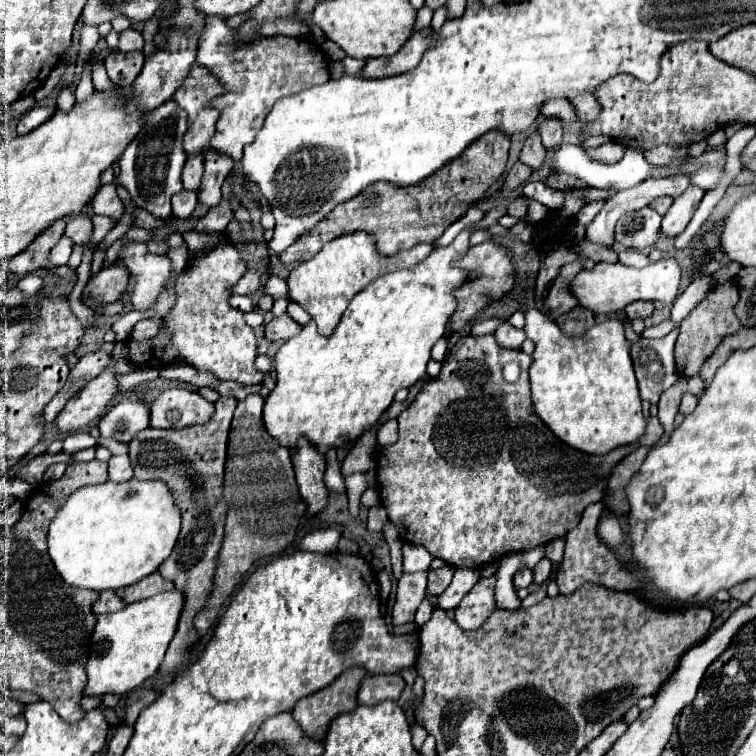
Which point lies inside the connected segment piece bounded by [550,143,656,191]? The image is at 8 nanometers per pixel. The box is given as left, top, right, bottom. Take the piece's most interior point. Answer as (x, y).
(569, 159)

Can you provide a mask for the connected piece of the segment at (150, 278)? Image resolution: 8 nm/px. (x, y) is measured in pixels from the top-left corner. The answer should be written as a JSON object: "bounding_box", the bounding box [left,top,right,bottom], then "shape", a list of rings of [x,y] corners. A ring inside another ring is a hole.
{"bounding_box":[120,243,172,309],"shape":[[[130,243],[120,253],[120,259],[134,277],[134,291],[130,295],[132,309],[152,309],[172,279],[172,261],[166,255],[148,253],[144,243]]]}

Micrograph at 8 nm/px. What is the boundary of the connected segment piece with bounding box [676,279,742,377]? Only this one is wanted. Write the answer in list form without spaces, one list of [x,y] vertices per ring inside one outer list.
[[[734,279],[714,285],[708,295],[704,297],[704,301],[700,301],[690,313],[688,317],[680,323],[680,333],[676,339],[676,369],[682,377],[692,377],[698,375],[702,365],[706,363],[706,359],[716,351],[716,347],[720,345],[720,341],[726,335],[736,333],[742,325],[734,315],[734,307],[738,303],[738,285],[734,283]]]

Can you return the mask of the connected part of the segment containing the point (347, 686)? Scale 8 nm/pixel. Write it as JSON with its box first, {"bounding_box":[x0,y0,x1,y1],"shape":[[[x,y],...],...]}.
{"bounding_box":[290,667,368,741],"shape":[[[360,667],[346,669],[346,671],[344,671],[332,685],[328,685],[328,687],[316,691],[316,693],[304,697],[304,699],[298,699],[296,705],[294,705],[292,711],[290,711],[292,717],[294,717],[294,721],[302,727],[302,731],[304,731],[310,739],[314,739],[314,741],[322,741],[324,735],[326,735],[326,731],[328,731],[330,721],[332,721],[336,715],[354,711],[354,707],[358,705],[358,703],[356,703],[358,687],[360,687],[360,681],[362,681],[366,675],[368,675],[368,671],[366,671],[366,669],[360,669]]]}

